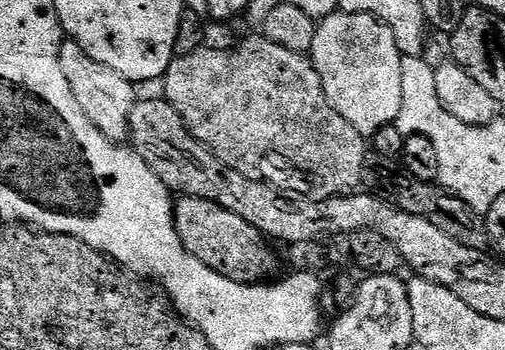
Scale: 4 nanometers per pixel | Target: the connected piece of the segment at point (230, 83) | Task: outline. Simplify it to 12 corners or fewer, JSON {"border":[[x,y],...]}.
{"border":[[262,34],[176,56],[163,99],[251,180],[361,187],[365,137]]}

